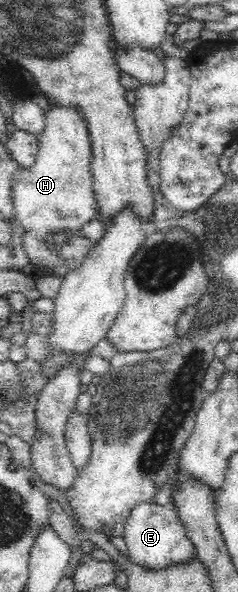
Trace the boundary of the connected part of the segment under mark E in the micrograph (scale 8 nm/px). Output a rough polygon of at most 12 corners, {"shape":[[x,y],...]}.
{"shape":[[171,503],[135,506],[123,538],[131,562],[159,571],[193,560]]}

